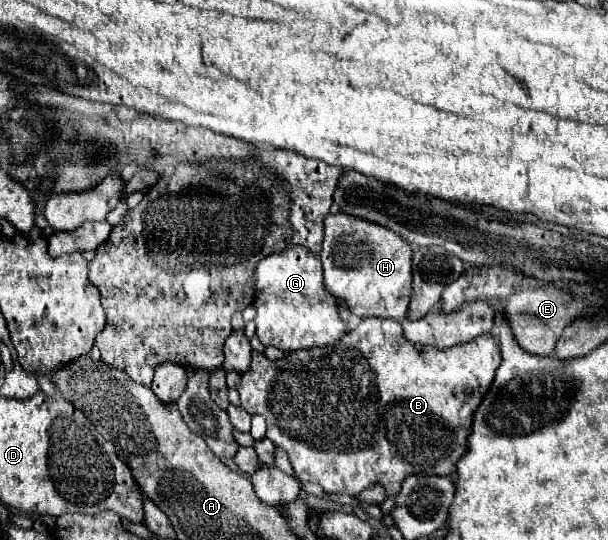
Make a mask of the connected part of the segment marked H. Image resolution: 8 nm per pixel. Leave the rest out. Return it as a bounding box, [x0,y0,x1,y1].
[320,213,412,321]

